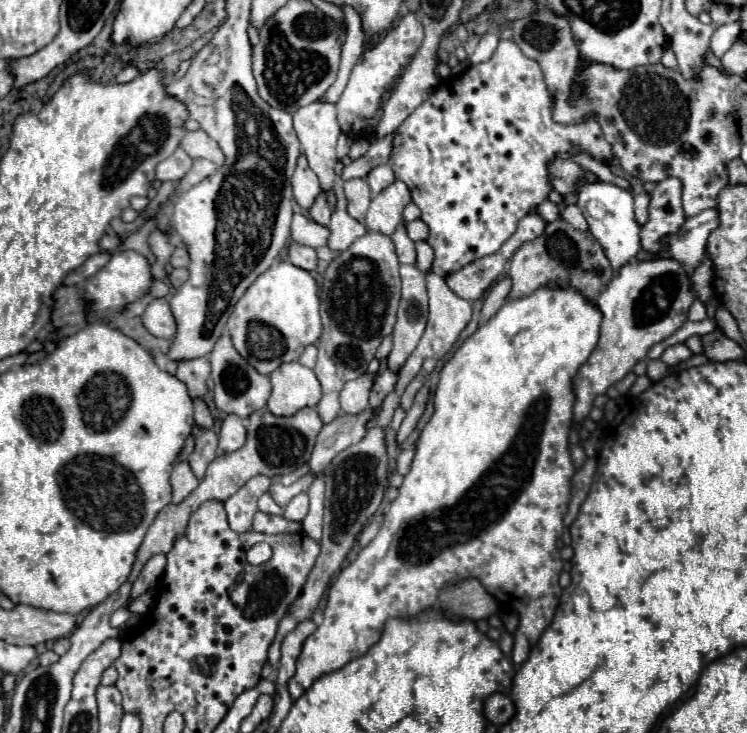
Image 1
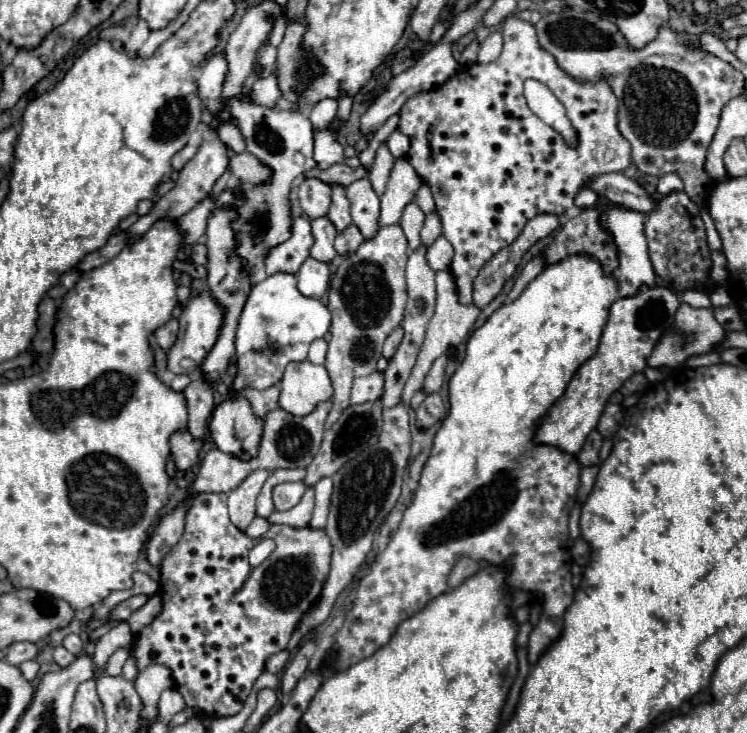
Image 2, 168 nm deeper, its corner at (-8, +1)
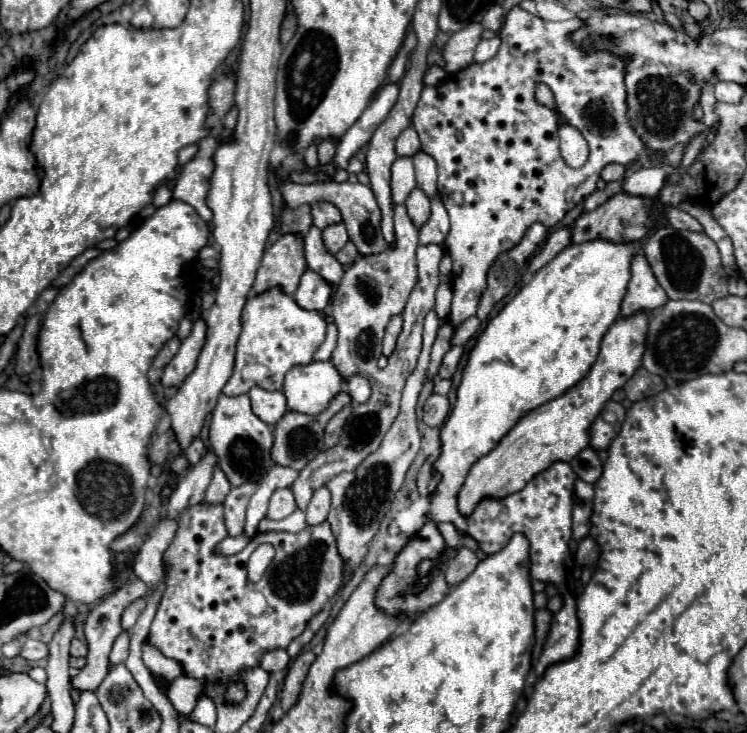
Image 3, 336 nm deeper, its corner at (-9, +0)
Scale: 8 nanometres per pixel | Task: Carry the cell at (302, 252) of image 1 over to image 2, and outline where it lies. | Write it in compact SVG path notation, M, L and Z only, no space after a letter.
M308 257L298 271L298 289L308 297L322 297L328 289L330 269L326 263Z

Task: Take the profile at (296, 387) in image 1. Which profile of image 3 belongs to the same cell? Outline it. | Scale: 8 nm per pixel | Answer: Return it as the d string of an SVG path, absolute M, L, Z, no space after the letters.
M311 362L307 366L291 368L283 388L289 410L311 416L323 412L341 390L343 376L333 362Z

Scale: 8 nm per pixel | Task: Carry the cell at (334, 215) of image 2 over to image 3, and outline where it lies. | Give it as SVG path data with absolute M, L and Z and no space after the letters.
M343 222L327 226L323 230L323 244L331 254L337 254L347 242L349 242L349 236L347 236L347 230L345 230Z

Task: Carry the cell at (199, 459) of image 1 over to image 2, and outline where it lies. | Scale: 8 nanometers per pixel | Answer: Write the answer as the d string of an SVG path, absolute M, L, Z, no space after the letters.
M188 431L174 433L170 437L170 447L172 447L172 457L174 457L178 469L190 471L200 461L204 439L192 439L192 435L188 435Z

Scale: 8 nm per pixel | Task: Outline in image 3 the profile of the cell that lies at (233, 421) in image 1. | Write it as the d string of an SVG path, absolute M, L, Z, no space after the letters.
M219 396L219 402L211 414L209 426L209 444L219 456L219 468L225 472L227 480L233 486L241 486L245 482L261 482L263 476L271 470L271 446L273 446L273 430L269 424L259 420L249 404L249 396Z

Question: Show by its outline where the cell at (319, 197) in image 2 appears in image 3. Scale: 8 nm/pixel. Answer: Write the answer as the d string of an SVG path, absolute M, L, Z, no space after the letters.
M317 202L317 204L313 204L311 206L311 214L313 214L313 224L317 228L321 228L321 230L327 228L327 226L331 226L331 224L341 222L341 212L333 204L329 204L329 202Z

